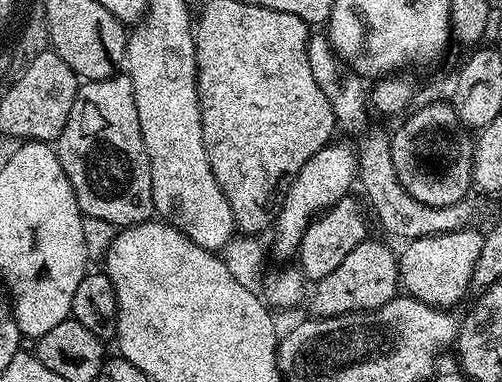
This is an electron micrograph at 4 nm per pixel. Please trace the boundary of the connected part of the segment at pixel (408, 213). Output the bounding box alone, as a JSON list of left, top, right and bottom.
[357,131,479,241]

